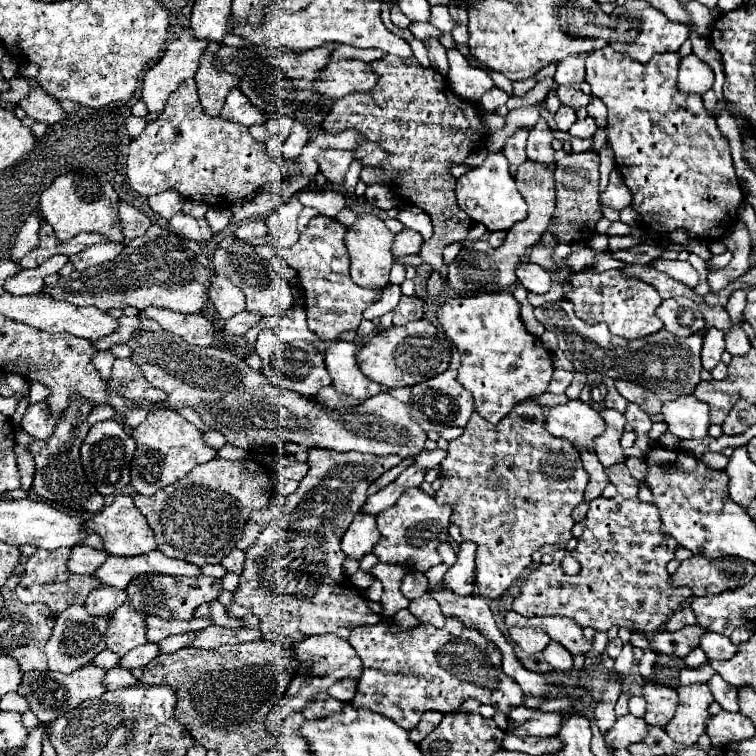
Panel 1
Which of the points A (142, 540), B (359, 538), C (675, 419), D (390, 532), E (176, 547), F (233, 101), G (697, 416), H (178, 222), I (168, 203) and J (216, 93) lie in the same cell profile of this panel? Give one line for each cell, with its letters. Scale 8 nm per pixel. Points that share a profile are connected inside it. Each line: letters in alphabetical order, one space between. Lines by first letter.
A
B
C G
D
E
F
H
I
J

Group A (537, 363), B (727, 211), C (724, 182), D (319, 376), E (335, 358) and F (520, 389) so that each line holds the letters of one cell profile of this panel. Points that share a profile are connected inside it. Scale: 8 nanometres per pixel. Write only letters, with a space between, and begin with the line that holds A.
A F
B C
D
E

